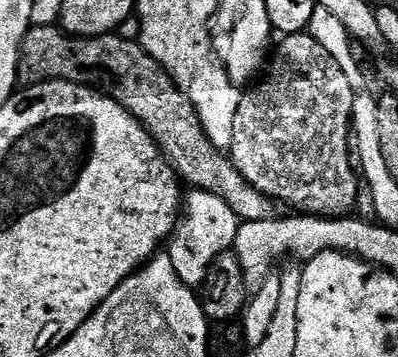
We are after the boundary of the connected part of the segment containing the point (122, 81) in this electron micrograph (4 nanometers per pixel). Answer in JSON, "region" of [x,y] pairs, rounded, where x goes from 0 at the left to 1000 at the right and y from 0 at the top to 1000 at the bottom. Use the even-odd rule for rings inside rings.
{"region":[[[146,70],[136,73],[80,73],[75,84],[68,87],[65,101],[58,106],[58,120],[48,137],[48,230],[58,241],[90,241],[106,230],[196,230],[198,238],[221,244],[234,252],[251,255],[269,266],[269,272],[294,280],[294,291],[304,291],[314,305],[327,314],[342,336],[359,345],[362,359],[379,373],[379,389],[394,401],[399,409],[399,423],[410,431],[412,443],[430,457],[430,465],[442,482],[442,490],[462,513],[472,510],[472,524],[513,532],[525,538],[535,549],[545,549],[555,560],[565,560],[565,571],[575,571],[575,583],[585,583],[585,594],[598,605],[603,625],[611,627],[638,627],[651,616],[676,616],[678,611],[693,608],[696,599],[696,571],[676,549],[666,549],[656,538],[646,538],[646,527],[636,527],[636,515],[626,515],[616,504],[616,493],[606,493],[606,482],[595,482],[595,471],[583,459],[578,440],[568,429],[560,431],[548,420],[545,412],[530,401],[530,387],[520,378],[520,364],[510,356],[510,342],[500,333],[503,311],[480,286],[480,275],[470,266],[470,255],[455,249],[450,232],[430,216],[430,204],[417,196],[410,182],[394,168],[384,168],[384,157],[374,157],[374,146],[364,146],[364,134],[347,115],[339,118],[329,106],[307,106],[307,92],[281,90],[276,95],[246,95],[231,106],[196,106],[191,95],[173,95],[166,84],[151,78]]]}

